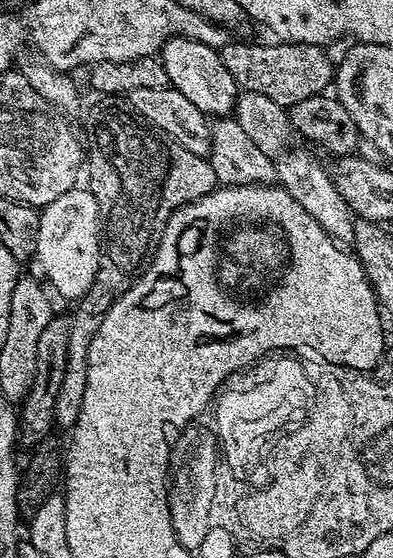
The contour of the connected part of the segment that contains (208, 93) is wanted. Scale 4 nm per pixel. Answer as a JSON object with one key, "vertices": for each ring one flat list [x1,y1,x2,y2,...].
{"vertices":[[177,36,161,47,159,59,167,70,167,78,172,88,179,90,179,94,184,94,189,101,195,102,195,106,199,106,199,110,206,117,225,118,234,111,239,89,235,78,227,74,227,66,223,66,218,49,203,42]]}

